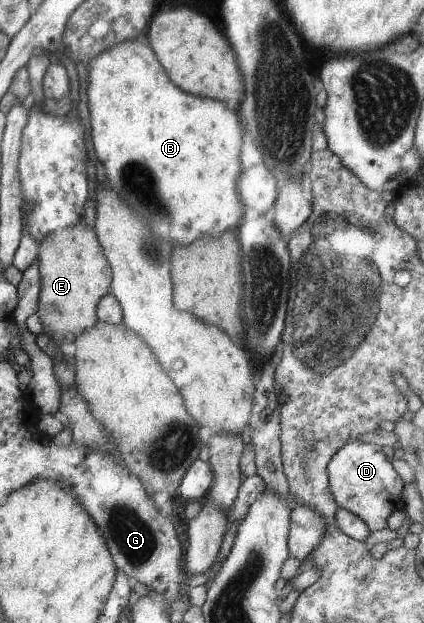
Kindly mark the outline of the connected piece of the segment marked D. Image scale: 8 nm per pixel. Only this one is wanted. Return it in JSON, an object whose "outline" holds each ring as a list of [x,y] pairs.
{"outline":[[[354,440],[346,442],[326,465],[328,489],[336,505],[359,517],[369,531],[386,528],[388,515],[396,510],[404,510],[402,489],[405,483],[394,470],[390,459],[382,452],[382,447]]]}

